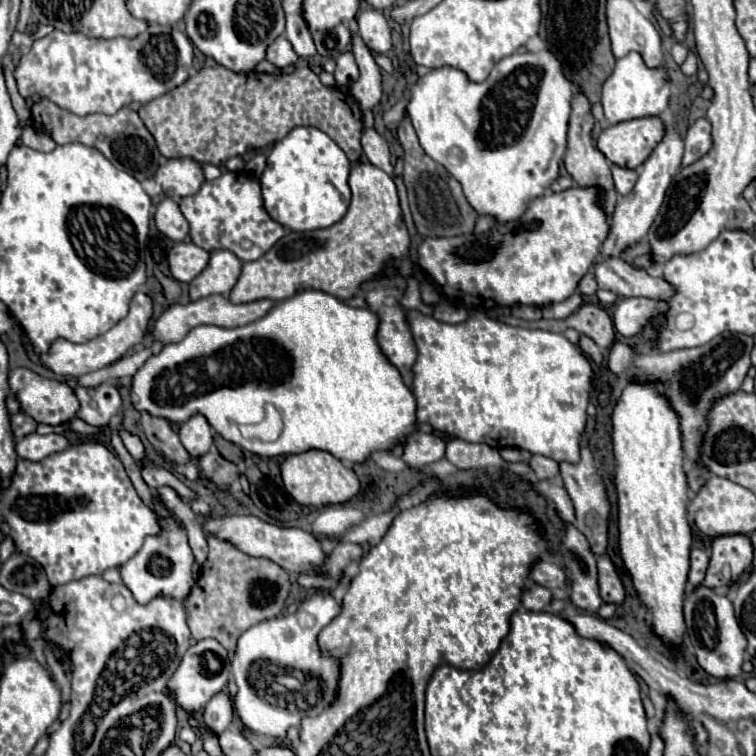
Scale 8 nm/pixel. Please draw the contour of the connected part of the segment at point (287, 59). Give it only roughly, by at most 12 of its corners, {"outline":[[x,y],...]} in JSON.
{"outline":[[278,37],[268,47],[270,63],[288,67],[298,61],[292,43]]}

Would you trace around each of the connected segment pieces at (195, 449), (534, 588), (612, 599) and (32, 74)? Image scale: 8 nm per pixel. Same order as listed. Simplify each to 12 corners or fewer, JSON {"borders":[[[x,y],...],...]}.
{"borders":[[[196,413],[180,425],[180,441],[190,455],[206,455],[212,427]],[[530,583],[522,605],[530,611],[544,611],[552,591]],[[604,555],[598,557],[598,585],[604,603],[622,605],[624,587]],[[52,31],[22,55],[24,99],[76,115],[148,103],[190,77],[186,33]]]}

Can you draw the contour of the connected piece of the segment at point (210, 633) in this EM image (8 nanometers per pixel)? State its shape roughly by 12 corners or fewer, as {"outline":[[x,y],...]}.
{"outline":[[208,537],[182,601],[192,639],[234,649],[282,611],[274,561]]}

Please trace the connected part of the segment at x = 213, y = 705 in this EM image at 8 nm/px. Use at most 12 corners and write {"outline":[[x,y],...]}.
{"outline":[[216,693],[204,709],[206,729],[220,735],[234,717],[232,697]]}

